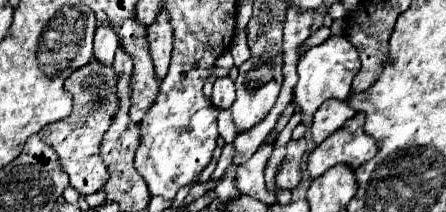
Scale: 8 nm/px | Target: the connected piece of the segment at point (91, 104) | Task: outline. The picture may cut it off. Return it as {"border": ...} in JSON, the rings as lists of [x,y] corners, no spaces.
{"border":[[[90,60],[86,66],[78,68],[72,76],[66,78],[64,88],[74,96],[74,108],[66,120],[58,120],[54,124],[48,124],[40,138],[52,146],[62,162],[62,168],[70,176],[70,184],[82,194],[94,194],[98,192],[106,180],[106,164],[100,156],[100,142],[106,134],[106,128],[110,128],[110,120],[114,118],[114,112],[118,112],[118,94],[116,94],[118,74],[112,66],[104,66],[98,60]]]}

